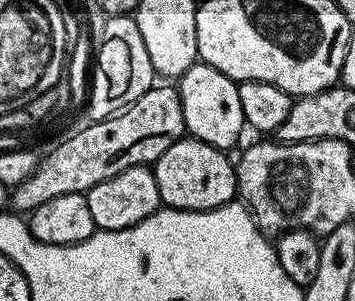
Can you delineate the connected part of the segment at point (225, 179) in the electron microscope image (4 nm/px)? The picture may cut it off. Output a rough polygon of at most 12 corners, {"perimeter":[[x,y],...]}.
{"perimeter":[[194,138],[153,171],[163,204],[186,212],[236,199],[228,153]]}

